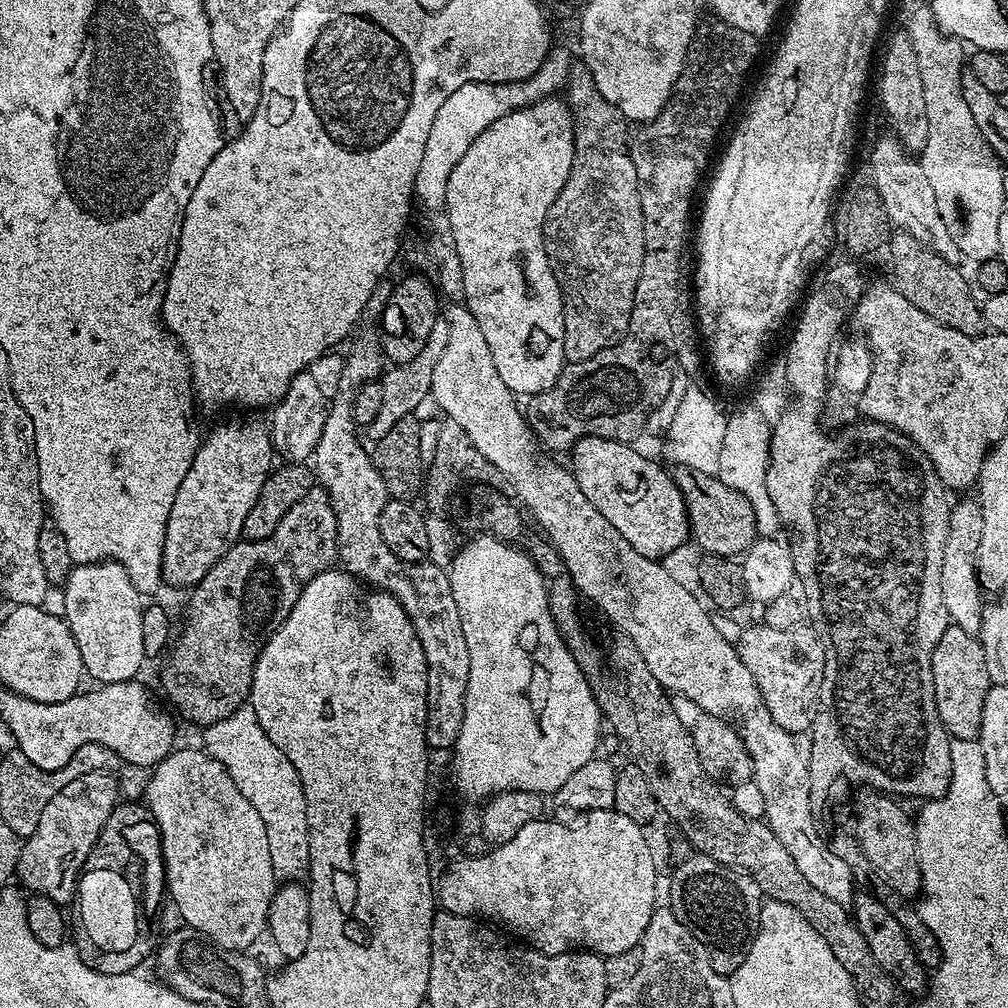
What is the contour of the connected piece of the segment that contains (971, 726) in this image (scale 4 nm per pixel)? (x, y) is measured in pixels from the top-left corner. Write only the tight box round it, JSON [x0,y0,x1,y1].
[932,626,992,740]

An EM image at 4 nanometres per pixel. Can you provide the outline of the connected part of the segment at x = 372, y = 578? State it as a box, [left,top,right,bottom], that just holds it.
[314,332,470,749]

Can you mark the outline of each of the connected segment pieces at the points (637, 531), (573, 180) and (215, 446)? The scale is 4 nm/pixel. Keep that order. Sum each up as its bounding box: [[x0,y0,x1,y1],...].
[[570,436,689,560],[544,66,644,364],[162,420,274,590]]

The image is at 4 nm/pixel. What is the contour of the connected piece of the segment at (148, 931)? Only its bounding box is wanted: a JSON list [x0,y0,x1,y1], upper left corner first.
[74,870,158,950]

